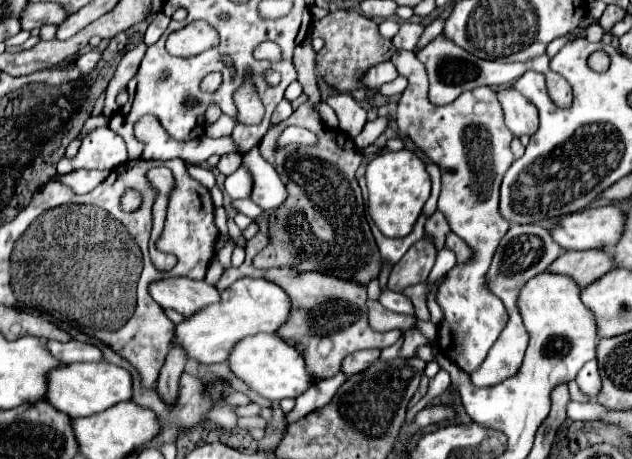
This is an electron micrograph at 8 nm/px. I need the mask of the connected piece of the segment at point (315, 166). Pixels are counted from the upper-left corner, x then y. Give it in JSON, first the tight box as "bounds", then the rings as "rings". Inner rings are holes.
{"bounds":[253,38,383,286],"rings":[[[309,38],[297,46],[293,62],[295,62],[295,68],[299,72],[299,84],[302,86],[303,93],[307,94],[307,102],[301,104],[285,122],[269,128],[269,132],[263,136],[261,146],[259,146],[261,156],[279,172],[279,176],[287,188],[287,200],[275,212],[271,212],[271,216],[269,216],[269,244],[265,246],[265,250],[261,250],[253,258],[253,266],[257,266],[257,268],[289,266],[297,272],[321,272],[321,274],[329,274],[335,278],[343,278],[343,280],[351,280],[351,282],[359,282],[359,284],[367,286],[373,278],[379,276],[383,260],[381,260],[379,248],[375,244],[375,238],[371,234],[371,228],[367,224],[361,188],[355,180],[355,172],[363,160],[363,154],[357,152],[355,142],[349,134],[345,134],[337,128],[333,130],[333,128],[325,126],[323,120],[319,118],[319,112],[315,110],[315,104],[321,102],[321,92],[319,92],[317,72],[315,72],[315,50],[311,46]],[[291,124],[307,126],[307,130],[311,130],[317,136],[317,144],[305,146],[305,148],[293,144],[293,146],[277,150],[277,138]]]}

